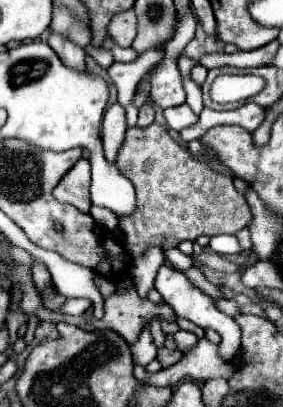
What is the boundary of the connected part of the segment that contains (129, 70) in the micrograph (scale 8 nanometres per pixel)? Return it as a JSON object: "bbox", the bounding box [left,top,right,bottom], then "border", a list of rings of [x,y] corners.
{"bbox":[107,51,165,127],"border":[[[145,51],[145,55],[139,55],[133,63],[113,63],[107,73],[111,81],[115,83],[119,91],[119,103],[127,111],[127,127],[133,127],[137,123],[137,107],[131,105],[131,99],[135,95],[135,89],[143,75],[163,59],[165,51]]]}

